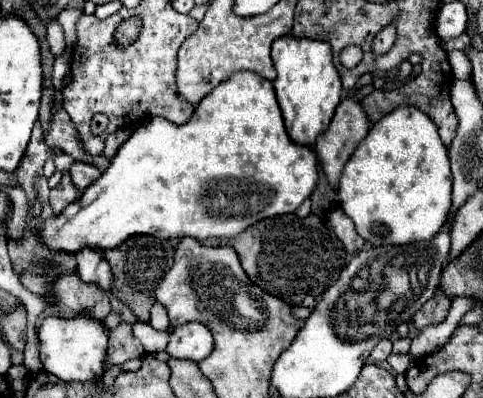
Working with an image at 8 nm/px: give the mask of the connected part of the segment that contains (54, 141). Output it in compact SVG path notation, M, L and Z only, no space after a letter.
M52 103L52 121L50 121L50 129L44 133L44 143L48 147L62 149L76 161L86 161L96 165L100 171L106 171L110 163L106 157L90 159L90 155L82 151L82 143L78 143L78 135L74 135L74 125L70 123L70 117L66 115L66 111L62 111L58 103Z

